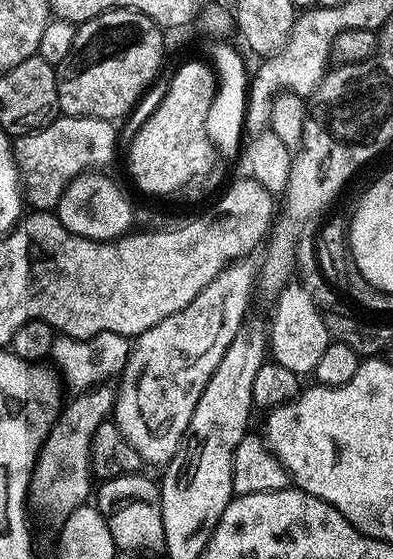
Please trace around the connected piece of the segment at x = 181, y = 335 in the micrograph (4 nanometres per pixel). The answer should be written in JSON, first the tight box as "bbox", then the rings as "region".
{"bbox":[112,259,256,467],"region":[[[243,259],[227,266],[227,269],[212,281],[188,307],[168,315],[168,319],[160,319],[148,331],[140,334],[130,346],[130,354],[121,371],[116,385],[114,412],[112,420],[124,439],[142,456],[143,462],[159,467],[173,462],[178,456],[178,448],[189,431],[193,412],[204,393],[205,385],[212,379],[221,357],[228,351],[229,344],[243,328],[242,319],[246,315],[246,307],[250,301],[256,279],[255,262]]]}

